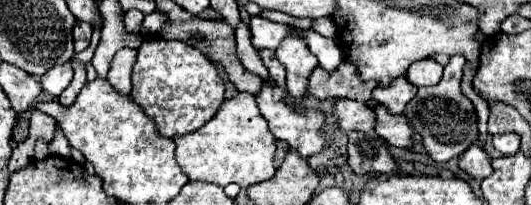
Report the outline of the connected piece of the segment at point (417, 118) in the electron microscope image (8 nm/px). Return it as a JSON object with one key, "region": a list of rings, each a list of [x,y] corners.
{"region":[[[453,55],[443,71],[443,77],[437,85],[419,89],[415,99],[407,105],[405,117],[409,119],[411,127],[423,137],[423,145],[431,159],[435,161],[449,161],[451,157],[459,157],[467,151],[473,143],[477,143],[477,115],[473,103],[461,95],[461,77],[463,77],[463,55]]]}

